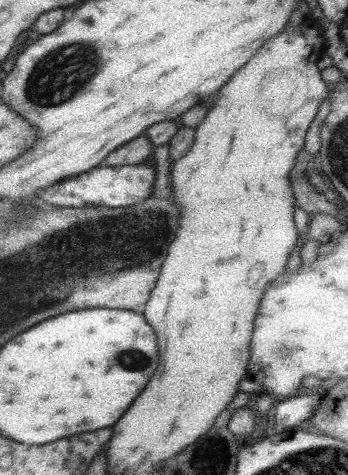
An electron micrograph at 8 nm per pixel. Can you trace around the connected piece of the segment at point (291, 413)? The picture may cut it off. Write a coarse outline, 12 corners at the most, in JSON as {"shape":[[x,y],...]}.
{"shape":[[302,391],[279,400],[277,421],[305,422],[320,406],[321,394]]}

